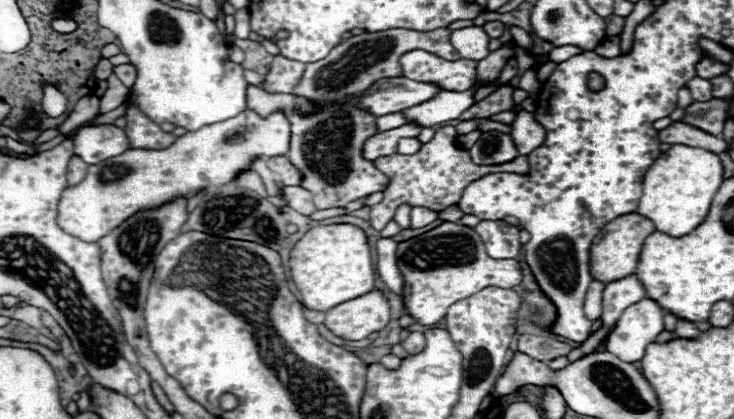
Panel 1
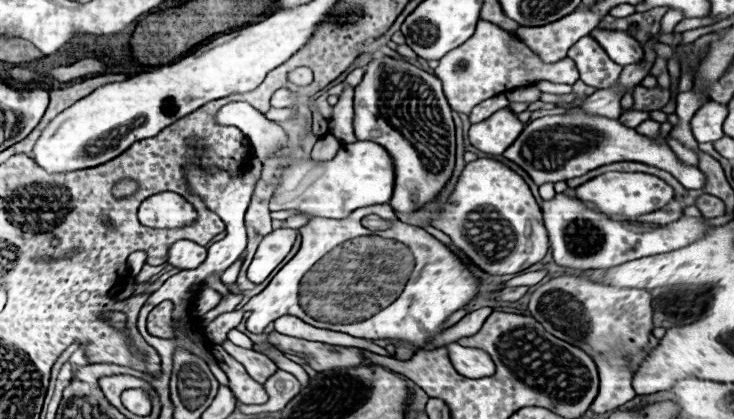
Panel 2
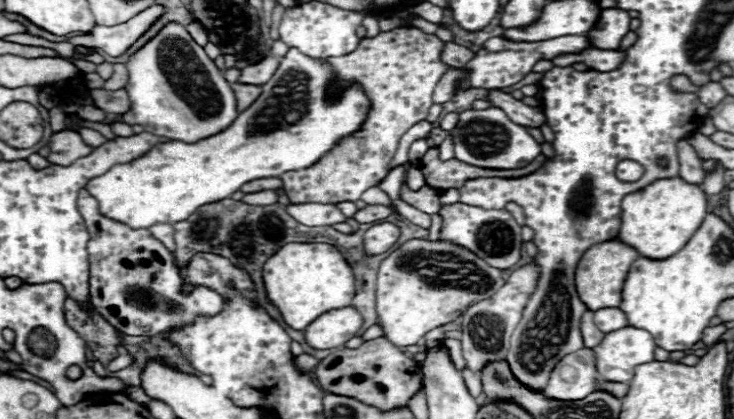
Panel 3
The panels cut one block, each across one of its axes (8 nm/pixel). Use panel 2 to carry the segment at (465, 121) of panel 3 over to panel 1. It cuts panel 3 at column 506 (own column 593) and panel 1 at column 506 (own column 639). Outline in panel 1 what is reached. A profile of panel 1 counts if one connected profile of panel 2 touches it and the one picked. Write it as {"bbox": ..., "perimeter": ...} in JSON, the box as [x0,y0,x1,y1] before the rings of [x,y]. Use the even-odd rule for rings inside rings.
{"bbox":[468,130,518,164],"perimeter":[[[490,130],[482,132],[478,142],[468,150],[474,164],[504,164],[518,156],[518,148],[510,134]]]}

